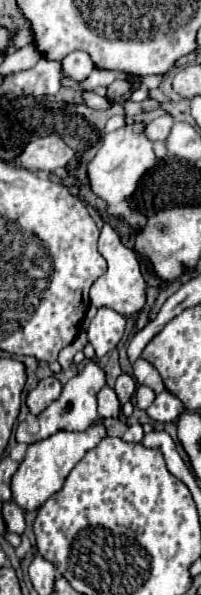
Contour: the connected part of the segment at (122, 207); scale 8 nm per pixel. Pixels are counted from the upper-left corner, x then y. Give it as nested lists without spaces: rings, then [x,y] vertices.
[[[125,124],[123,128],[105,134],[103,146],[97,156],[87,164],[87,178],[93,194],[107,202],[107,214],[119,220],[125,220],[127,226],[143,228],[147,224],[147,216],[133,208],[133,196],[139,188],[139,180],[145,176],[149,168],[155,164],[153,144],[143,136],[143,124]]]

